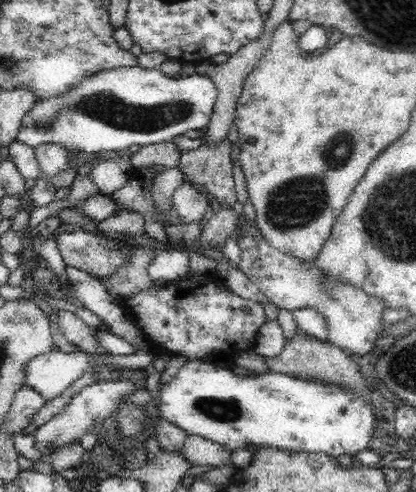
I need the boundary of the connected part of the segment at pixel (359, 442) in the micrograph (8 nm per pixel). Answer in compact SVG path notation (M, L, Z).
M188 361L175 377L158 386L158 404L161 415L170 424L187 432L190 436L201 436L219 444L231 453L249 450L248 446L264 446L280 452L307 452L325 454L334 459L368 448L372 426L377 421L374 406L364 404L361 398L345 392L341 386L327 386L312 380L298 380L285 374L266 373L261 376L236 375L229 367L216 367L201 361Z

